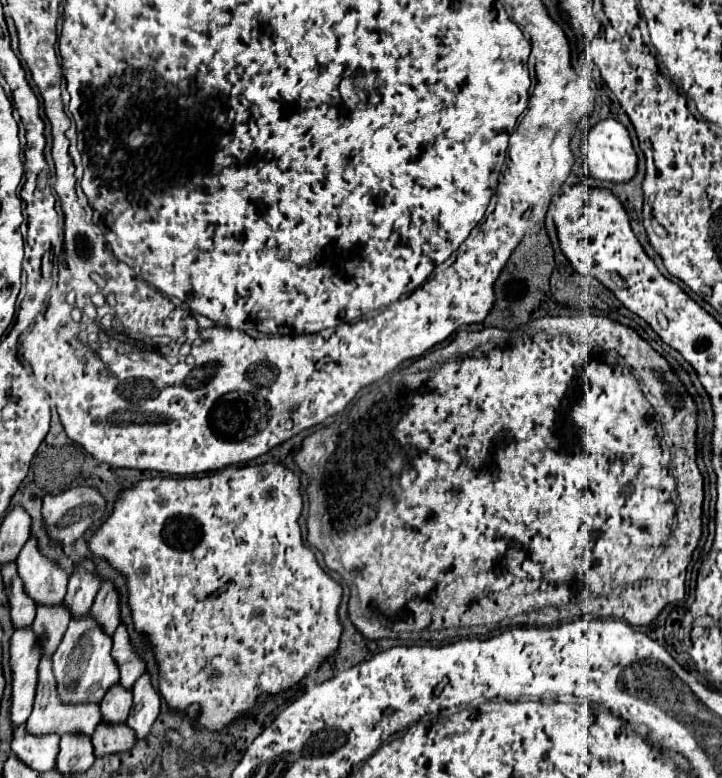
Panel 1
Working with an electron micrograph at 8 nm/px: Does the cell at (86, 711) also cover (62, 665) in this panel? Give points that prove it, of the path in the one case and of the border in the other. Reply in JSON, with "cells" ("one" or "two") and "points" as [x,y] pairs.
{"cells":"two","points":[[53,653],[53,672],[58,682],[60,697],[65,702],[81,703],[92,700],[93,702],[100,703]]}

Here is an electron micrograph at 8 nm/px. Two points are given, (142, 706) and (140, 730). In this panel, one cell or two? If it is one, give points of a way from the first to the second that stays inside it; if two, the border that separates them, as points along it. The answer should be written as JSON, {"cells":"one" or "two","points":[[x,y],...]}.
{"cells":"one","points":[[140,718]]}

